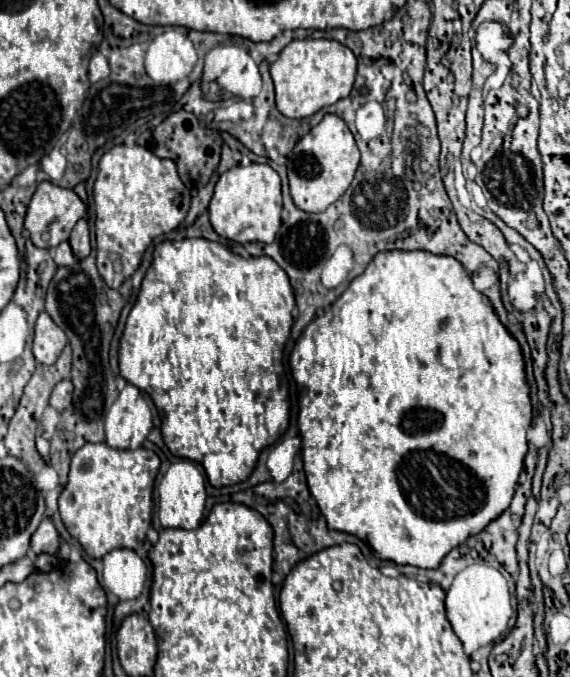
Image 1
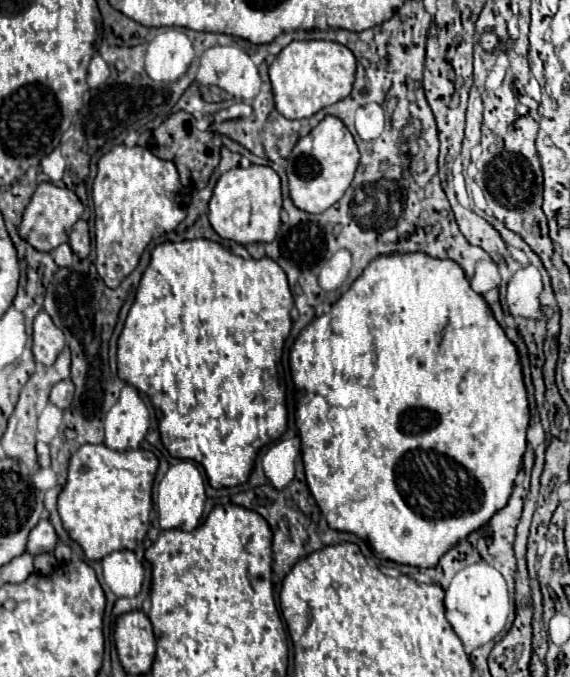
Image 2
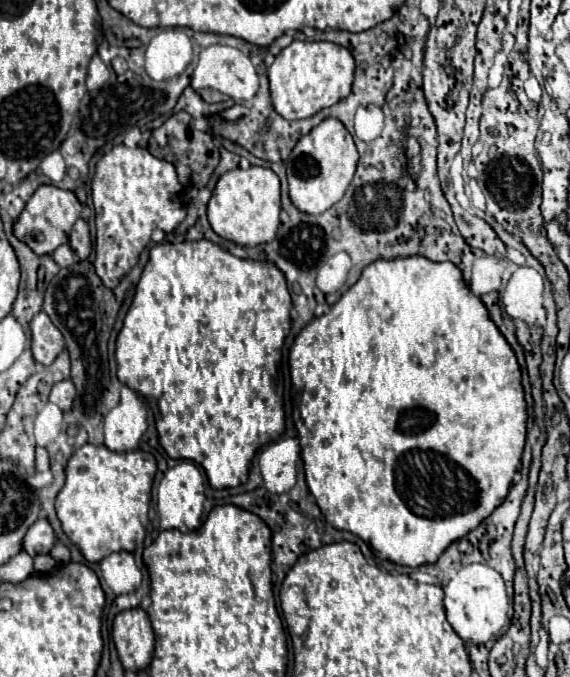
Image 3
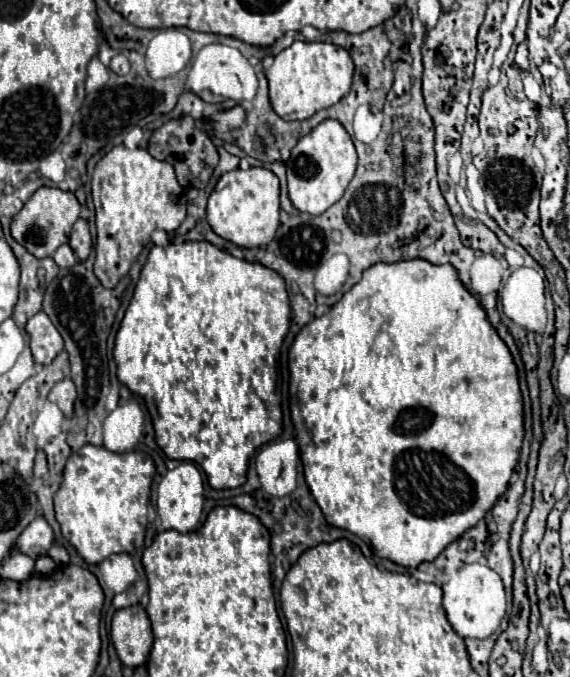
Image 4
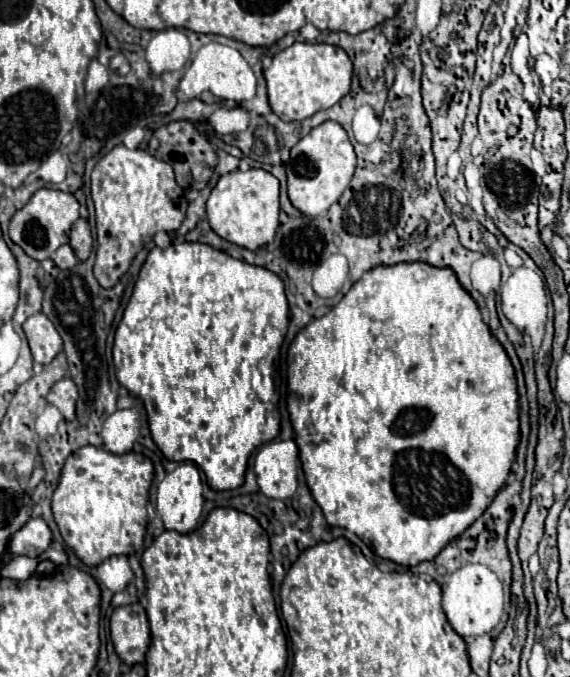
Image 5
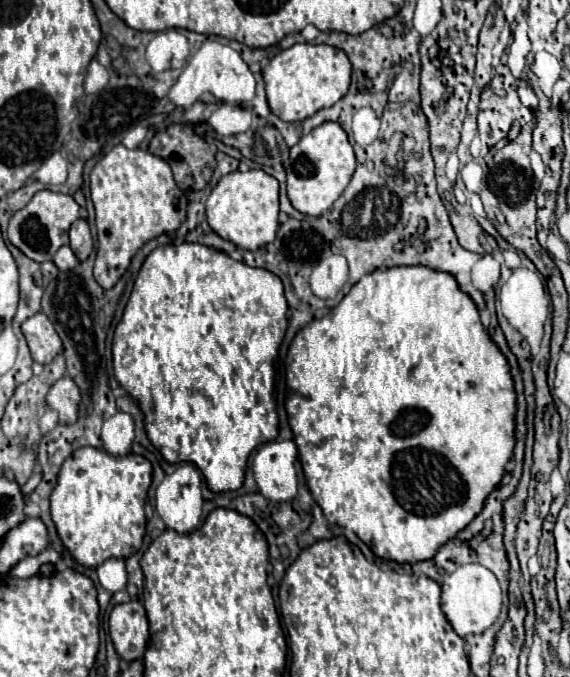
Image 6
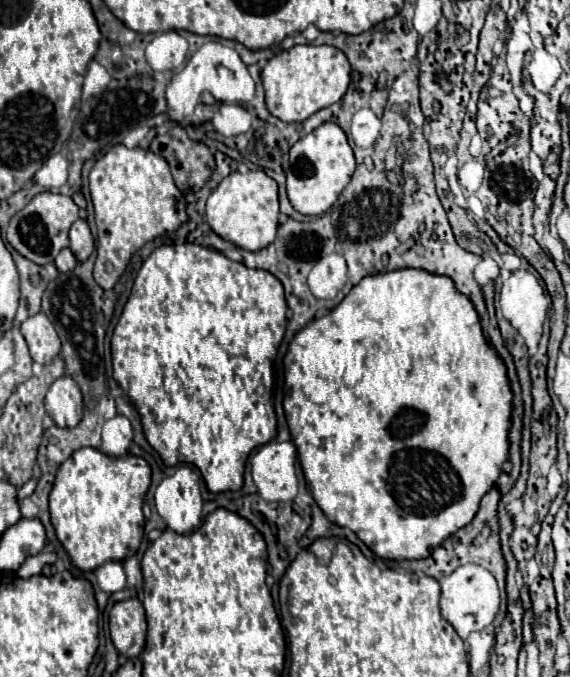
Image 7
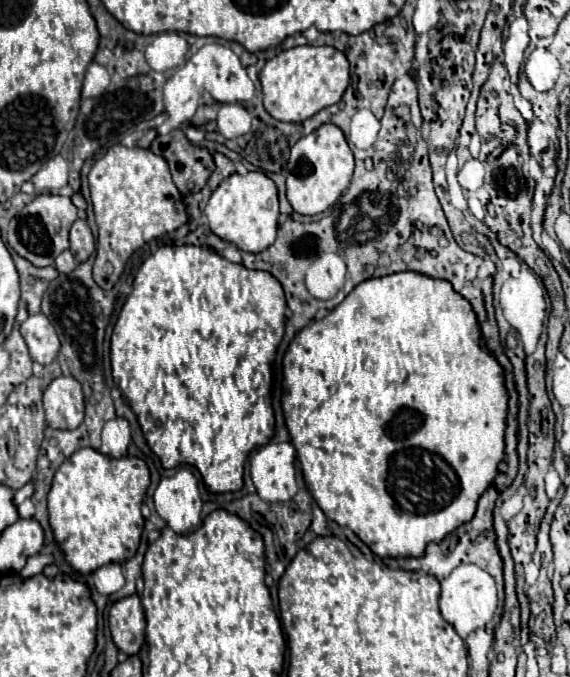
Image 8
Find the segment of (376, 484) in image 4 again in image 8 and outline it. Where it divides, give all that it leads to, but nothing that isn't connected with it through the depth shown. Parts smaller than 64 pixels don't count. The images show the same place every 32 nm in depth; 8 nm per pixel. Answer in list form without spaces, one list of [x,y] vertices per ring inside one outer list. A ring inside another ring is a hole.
[[[398,272],[398,274],[392,274],[392,276],[384,276],[384,278],[372,278],[372,280],[366,280],[366,282],[360,282],[344,300],[342,304],[338,304],[328,316],[324,316],[322,320],[312,320],[306,328],[302,328],[294,340],[290,342],[286,354],[284,354],[284,360],[282,360],[282,366],[284,366],[284,384],[286,384],[286,394],[282,396],[282,412],[284,412],[284,420],[286,420],[286,426],[288,426],[288,432],[290,432],[290,442],[294,444],[296,448],[296,454],[298,454],[298,460],[300,460],[300,468],[302,468],[302,474],[304,474],[304,480],[306,480],[306,486],[310,490],[310,494],[314,496],[314,500],[318,502],[318,506],[322,508],[322,512],[334,520],[336,524],[340,526],[348,526],[374,554],[386,558],[398,558],[398,556],[422,556],[424,554],[424,548],[426,544],[430,542],[440,542],[448,532],[456,530],[460,524],[468,522],[474,512],[476,512],[476,502],[480,498],[480,494],[492,484],[494,476],[498,474],[498,464],[502,462],[504,458],[504,430],[506,430],[506,406],[508,406],[508,392],[504,388],[504,378],[502,378],[502,368],[500,364],[494,360],[494,356],[490,352],[486,352],[484,348],[480,348],[480,328],[478,328],[478,320],[476,320],[476,314],[472,312],[472,306],[460,296],[454,292],[452,284],[448,284],[446,280],[434,280],[434,278],[428,278],[424,274],[416,274],[416,272]]]

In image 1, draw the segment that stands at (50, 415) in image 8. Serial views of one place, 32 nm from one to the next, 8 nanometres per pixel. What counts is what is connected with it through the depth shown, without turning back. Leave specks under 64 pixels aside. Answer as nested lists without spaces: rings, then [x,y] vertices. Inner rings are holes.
[[[70,380],[58,382],[50,394],[50,406],[54,406],[60,412],[66,410],[72,404],[72,392],[74,392],[74,386]]]

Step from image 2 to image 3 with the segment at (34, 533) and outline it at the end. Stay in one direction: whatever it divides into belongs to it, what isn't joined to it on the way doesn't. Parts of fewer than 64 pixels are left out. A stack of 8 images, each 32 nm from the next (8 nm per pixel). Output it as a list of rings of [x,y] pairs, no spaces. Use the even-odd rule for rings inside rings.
[[[38,518],[30,528],[28,532],[24,534],[24,540],[22,540],[22,550],[28,552],[32,558],[38,556],[38,554],[48,554],[50,548],[54,546],[54,530],[52,526],[48,524],[46,518]]]

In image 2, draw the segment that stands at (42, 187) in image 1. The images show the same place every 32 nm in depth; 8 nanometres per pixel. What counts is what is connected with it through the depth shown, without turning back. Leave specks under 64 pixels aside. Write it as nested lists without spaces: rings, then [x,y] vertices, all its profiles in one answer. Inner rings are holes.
[[[44,182],[36,188],[34,196],[30,198],[24,214],[22,214],[22,222],[18,226],[18,234],[22,240],[26,240],[34,250],[38,252],[52,252],[54,248],[58,248],[58,244],[68,242],[70,230],[74,226],[74,222],[82,216],[84,206],[78,200],[78,196],[72,190],[66,188],[58,188],[50,182]]]

